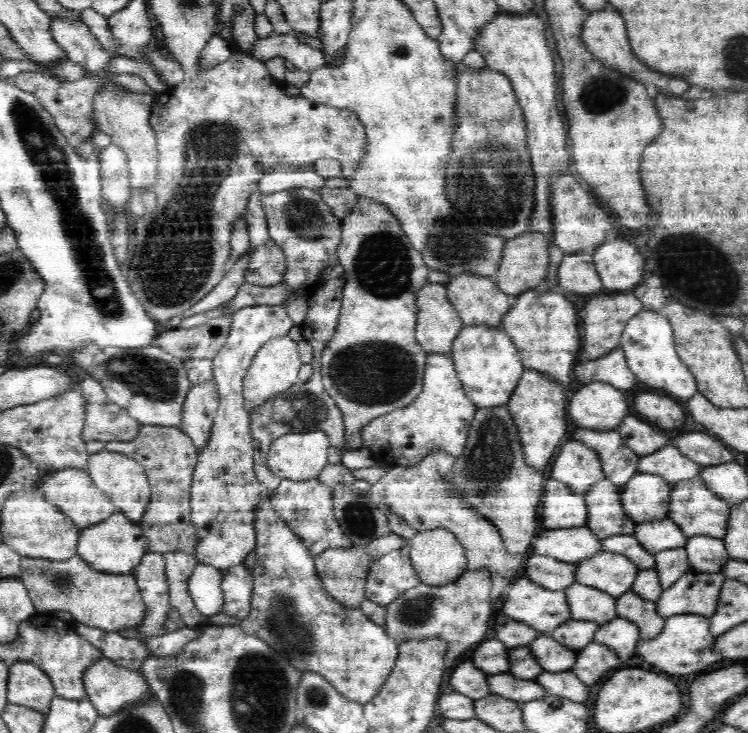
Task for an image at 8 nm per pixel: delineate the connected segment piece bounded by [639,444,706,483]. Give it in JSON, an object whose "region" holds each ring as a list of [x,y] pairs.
{"region":[[[672,444],[649,456],[641,457],[639,461],[640,473],[659,474],[671,483],[698,477],[705,467],[684,456],[679,448]]]}

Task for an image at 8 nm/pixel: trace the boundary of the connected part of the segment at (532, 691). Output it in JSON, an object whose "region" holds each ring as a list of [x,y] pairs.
{"region":[[[507,672],[496,674],[496,676],[490,675],[488,687],[490,687],[490,692],[521,704],[538,700],[548,694],[547,690],[538,684],[538,681],[520,679]]]}

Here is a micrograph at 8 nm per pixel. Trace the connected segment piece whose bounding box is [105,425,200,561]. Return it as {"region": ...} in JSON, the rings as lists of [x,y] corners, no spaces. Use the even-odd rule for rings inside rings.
{"region":[[[142,425],[136,438],[107,442],[105,450],[128,456],[144,467],[151,496],[143,518],[136,523],[148,537],[147,552],[161,555],[182,552],[198,561],[200,536],[191,514],[191,484],[199,454],[193,440],[176,426]]]}

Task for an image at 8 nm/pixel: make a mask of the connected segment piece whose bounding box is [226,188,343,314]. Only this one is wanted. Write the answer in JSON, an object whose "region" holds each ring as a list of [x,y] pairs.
{"region":[[[308,188],[282,190],[264,194],[262,208],[268,223],[270,238],[285,254],[287,265],[284,278],[272,286],[253,285],[248,282],[240,286],[237,295],[226,304],[226,313],[232,314],[241,308],[254,305],[285,305],[288,300],[302,301],[322,285],[322,270],[330,264],[339,264],[338,250],[341,242],[343,220],[332,215],[330,207],[322,201],[318,191]]]}

